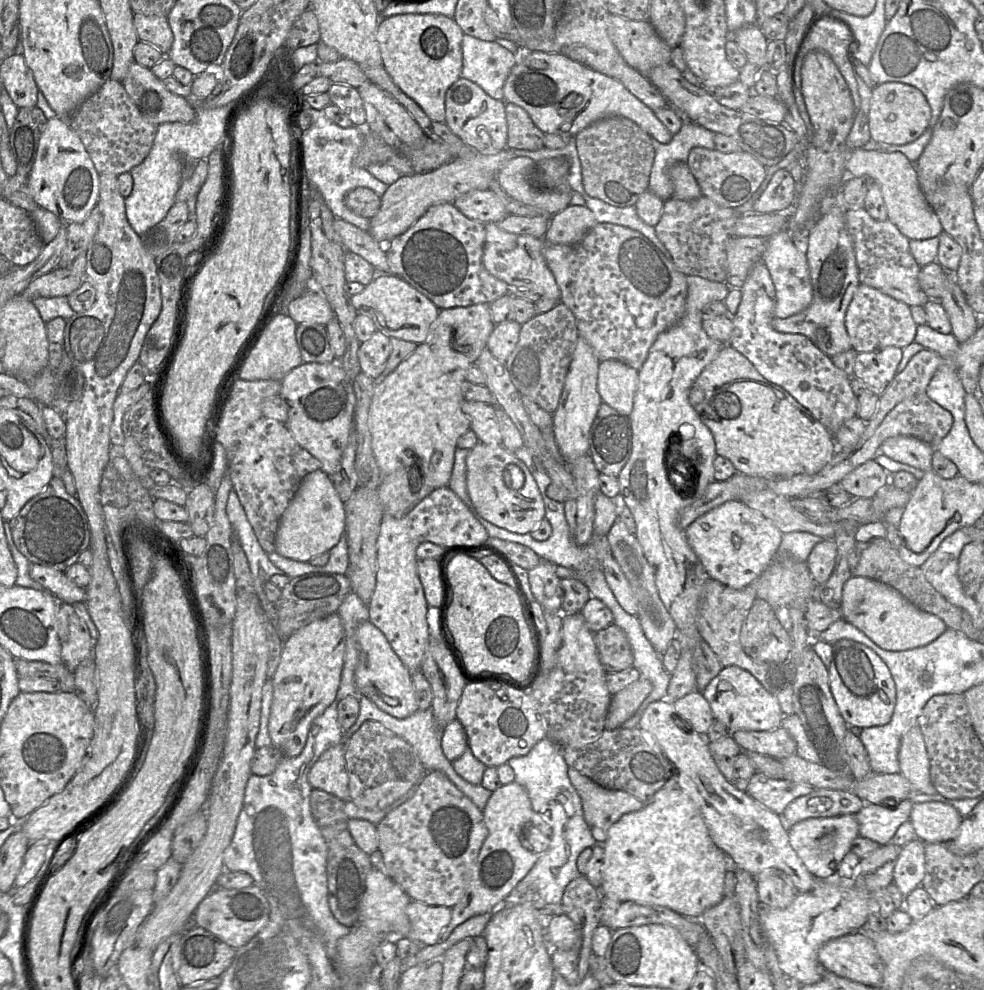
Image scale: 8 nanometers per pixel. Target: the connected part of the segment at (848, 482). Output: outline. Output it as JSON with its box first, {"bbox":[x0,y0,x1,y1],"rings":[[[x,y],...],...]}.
{"bbox":[840,459,890,499],"rings":[[[875,459],[848,474],[840,484],[852,498],[873,499],[888,483],[890,475]]]}

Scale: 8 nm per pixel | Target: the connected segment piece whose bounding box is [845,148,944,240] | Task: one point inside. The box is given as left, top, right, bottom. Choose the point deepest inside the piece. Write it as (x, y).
(907, 208)

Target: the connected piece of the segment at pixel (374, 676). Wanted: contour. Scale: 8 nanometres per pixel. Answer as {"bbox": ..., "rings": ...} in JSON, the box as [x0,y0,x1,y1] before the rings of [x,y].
{"bbox":[354,620,418,719],"rings":[[[369,620],[362,622],[356,631],[358,663],[354,683],[358,696],[367,697],[381,711],[397,719],[405,719],[418,710],[411,672],[392,649],[385,635]]]}

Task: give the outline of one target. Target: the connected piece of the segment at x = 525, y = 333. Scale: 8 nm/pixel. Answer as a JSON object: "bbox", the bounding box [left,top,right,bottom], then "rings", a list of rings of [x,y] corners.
{"bbox":[504,301,578,414],"rings":[[[561,301],[551,310],[536,314],[521,326],[518,343],[504,363],[521,396],[531,398],[550,414],[555,412],[578,337],[576,318]]]}

